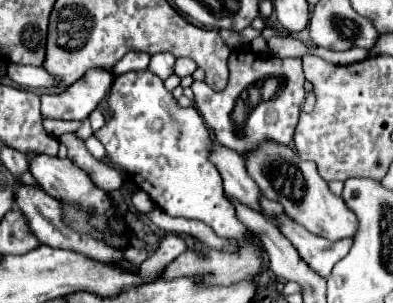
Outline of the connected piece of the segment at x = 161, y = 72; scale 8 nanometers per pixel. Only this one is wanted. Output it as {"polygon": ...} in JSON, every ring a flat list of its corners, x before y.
{"polygon":[[161,52,161,54,153,54,151,62,149,62,149,70,153,74,157,74,161,80,167,80,173,74,173,64,175,64,175,56]]}

